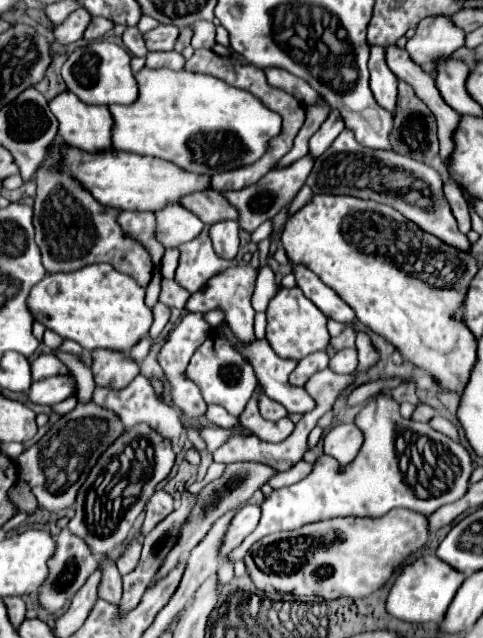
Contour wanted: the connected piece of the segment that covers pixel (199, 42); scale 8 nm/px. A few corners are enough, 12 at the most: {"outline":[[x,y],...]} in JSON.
{"outline":[[192,22],[194,32],[191,45],[194,50],[212,48],[212,22]]}

